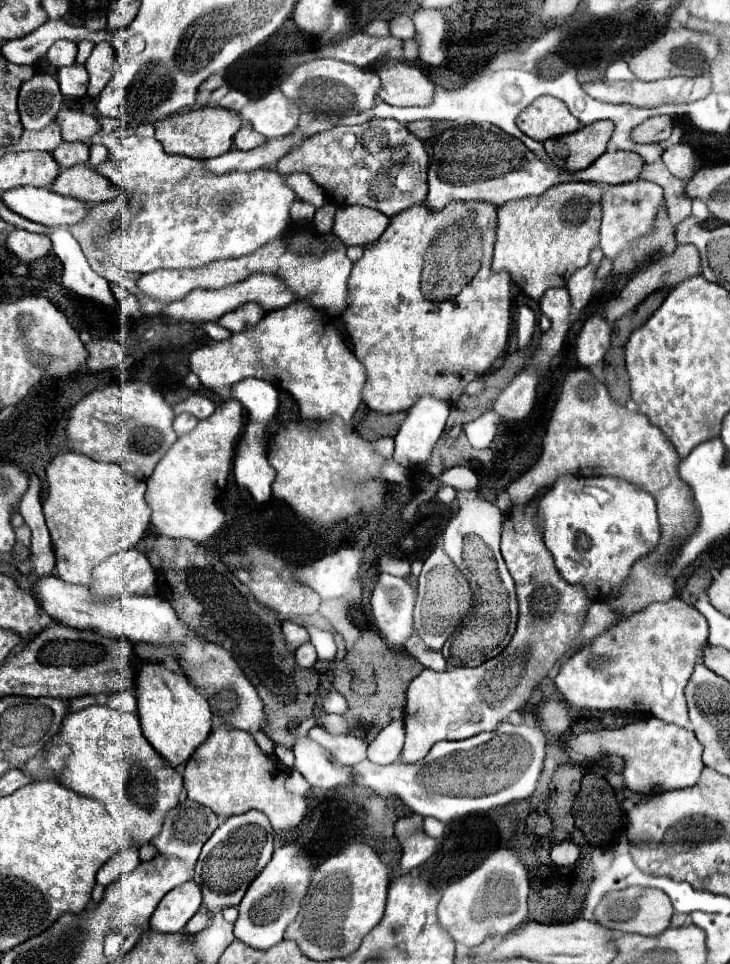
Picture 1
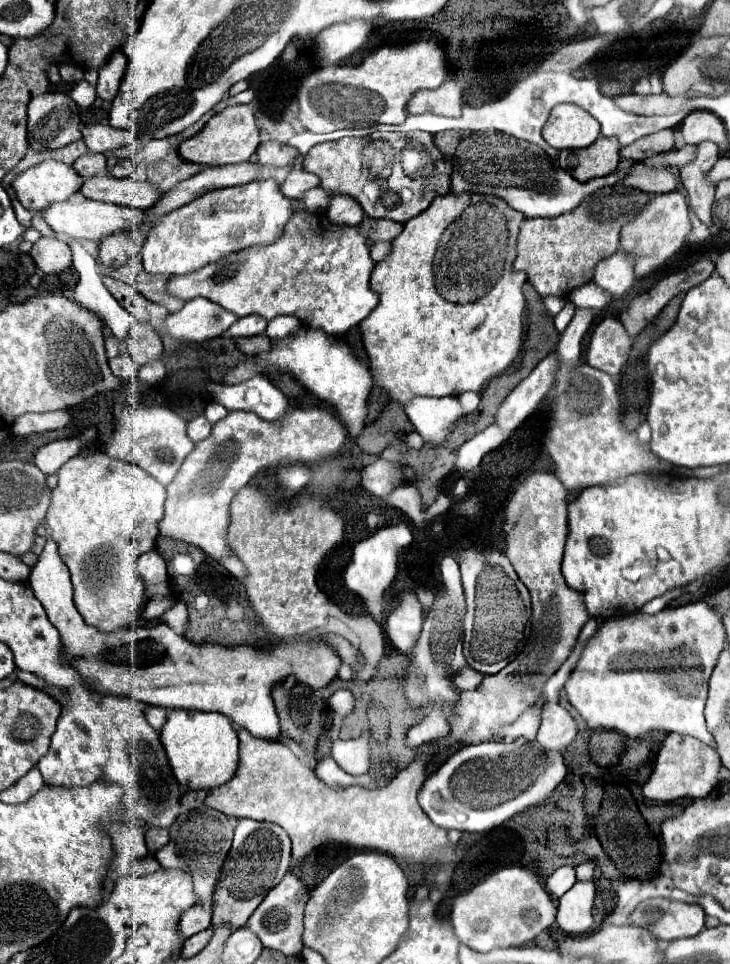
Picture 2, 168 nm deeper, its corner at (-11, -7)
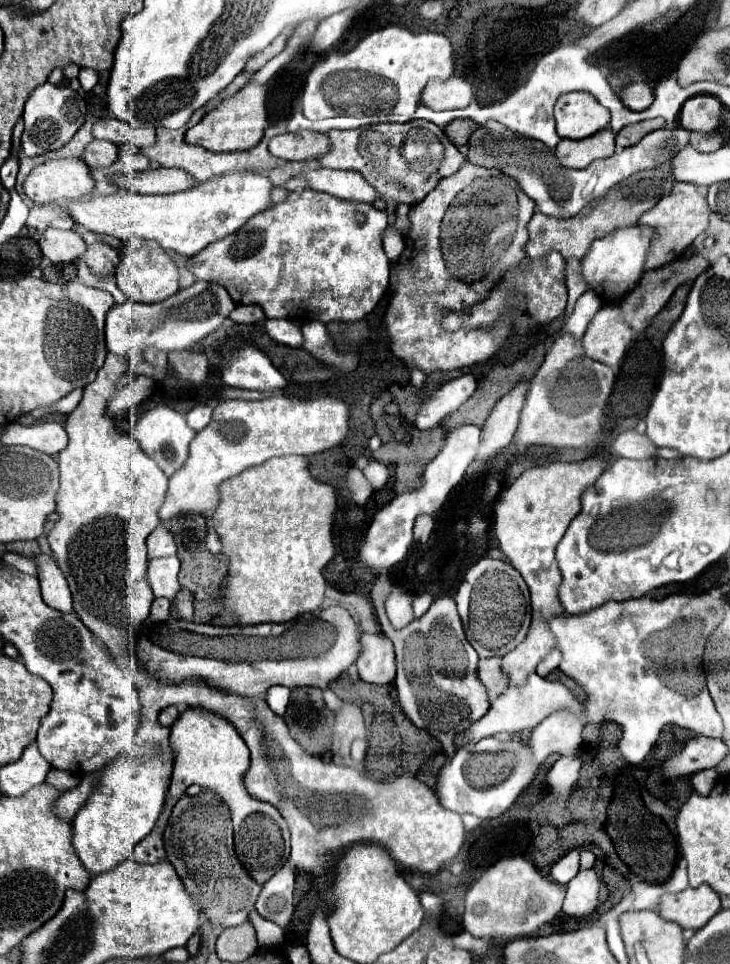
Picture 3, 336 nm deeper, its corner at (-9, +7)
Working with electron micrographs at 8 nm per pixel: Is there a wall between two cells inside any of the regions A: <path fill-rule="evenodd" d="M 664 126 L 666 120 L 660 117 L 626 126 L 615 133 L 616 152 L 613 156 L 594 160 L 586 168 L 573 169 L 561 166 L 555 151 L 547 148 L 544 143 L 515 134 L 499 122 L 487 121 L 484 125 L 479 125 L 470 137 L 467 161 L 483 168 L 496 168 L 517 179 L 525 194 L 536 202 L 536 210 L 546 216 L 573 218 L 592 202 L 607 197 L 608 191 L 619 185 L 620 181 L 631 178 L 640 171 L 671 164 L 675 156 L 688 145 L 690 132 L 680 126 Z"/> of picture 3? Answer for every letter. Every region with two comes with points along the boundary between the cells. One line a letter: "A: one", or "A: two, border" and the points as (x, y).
A: two, border (664, 128), (661, 127), (649, 131), (632, 145), (616, 150)

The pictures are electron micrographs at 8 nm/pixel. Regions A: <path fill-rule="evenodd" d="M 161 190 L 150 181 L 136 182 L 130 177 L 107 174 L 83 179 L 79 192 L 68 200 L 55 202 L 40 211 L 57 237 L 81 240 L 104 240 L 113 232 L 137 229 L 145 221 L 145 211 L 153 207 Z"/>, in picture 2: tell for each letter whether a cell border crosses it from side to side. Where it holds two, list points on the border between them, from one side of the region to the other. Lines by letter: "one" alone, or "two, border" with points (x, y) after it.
A: two, border (78, 192), (90, 199), (126, 205), (144, 211)

